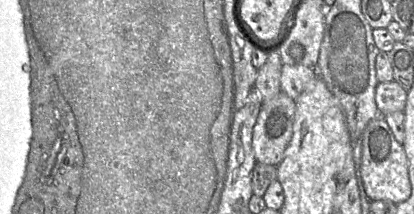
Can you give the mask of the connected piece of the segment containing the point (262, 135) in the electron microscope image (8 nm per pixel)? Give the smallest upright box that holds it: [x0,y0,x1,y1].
[252,92,295,166]

